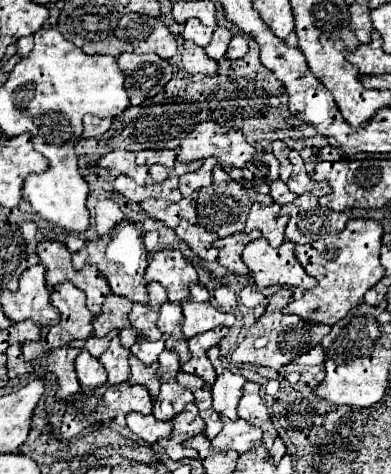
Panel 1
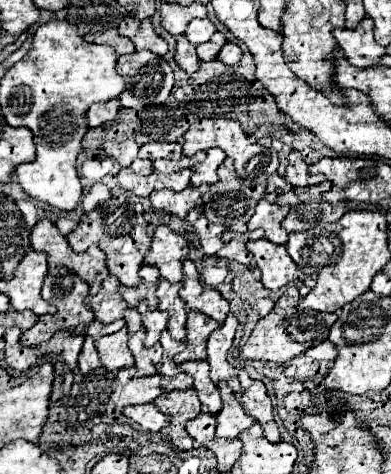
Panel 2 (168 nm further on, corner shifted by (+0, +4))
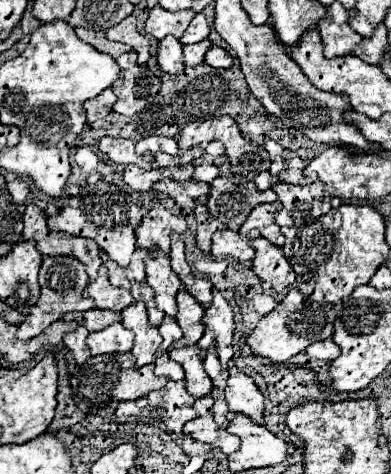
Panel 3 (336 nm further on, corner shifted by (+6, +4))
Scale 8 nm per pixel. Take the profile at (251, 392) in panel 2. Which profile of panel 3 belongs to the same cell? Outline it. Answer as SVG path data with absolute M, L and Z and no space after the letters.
M232 363L228 367L228 371L230 371L230 379L226 385L228 409L236 411L236 413L244 413L256 423L264 423L264 419L262 419L264 397L258 391L258 387L254 385L254 381L248 375L240 373Z

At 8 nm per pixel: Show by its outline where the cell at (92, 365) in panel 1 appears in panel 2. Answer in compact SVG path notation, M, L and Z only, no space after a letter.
M86 337L84 347L82 347L82 351L80 351L80 357L78 357L78 367L80 367L82 375L90 373L92 369L96 369L96 367L100 367L100 365L102 365L102 363L100 363L98 351L96 351L96 347L94 347L94 341L92 341L90 337Z

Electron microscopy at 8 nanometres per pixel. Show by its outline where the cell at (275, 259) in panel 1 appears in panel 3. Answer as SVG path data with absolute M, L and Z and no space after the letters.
M264 237L250 241L250 245L256 249L256 255L252 259L254 273L264 283L268 283L276 293L286 291L290 285L294 285L298 281L298 275L294 273L292 265L286 261L280 247L272 245Z

